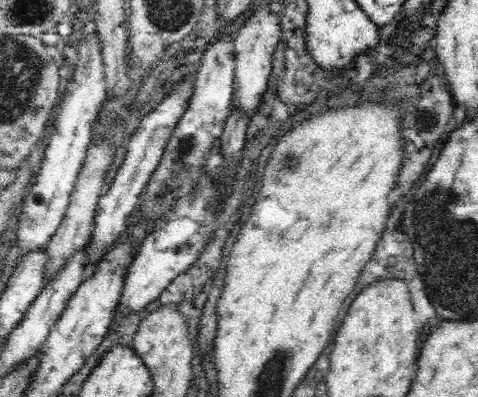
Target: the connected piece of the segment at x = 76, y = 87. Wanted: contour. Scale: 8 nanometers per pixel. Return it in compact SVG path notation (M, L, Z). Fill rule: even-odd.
M96 31L80 40L71 51L78 58L74 76L59 104L60 112L55 114L54 136L49 139L41 162L41 168L35 176L35 183L24 197L23 207L18 212L16 245L26 251L47 248L52 235L64 218L70 202L71 192L80 172L87 148L92 137L94 120L106 99L105 67L102 60L100 35Z

